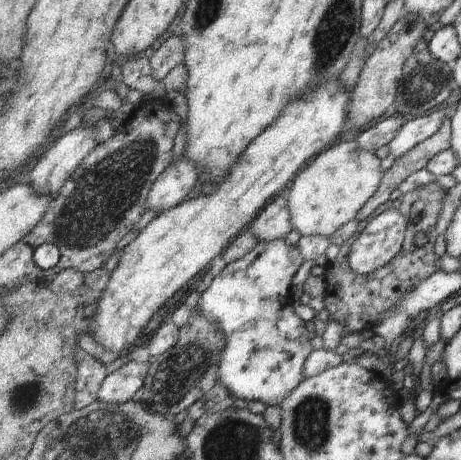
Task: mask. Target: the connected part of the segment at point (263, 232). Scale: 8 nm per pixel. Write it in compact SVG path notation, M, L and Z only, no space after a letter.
M286 192L268 202L265 209L246 227L246 230L251 231L259 242L285 239L293 229Z

